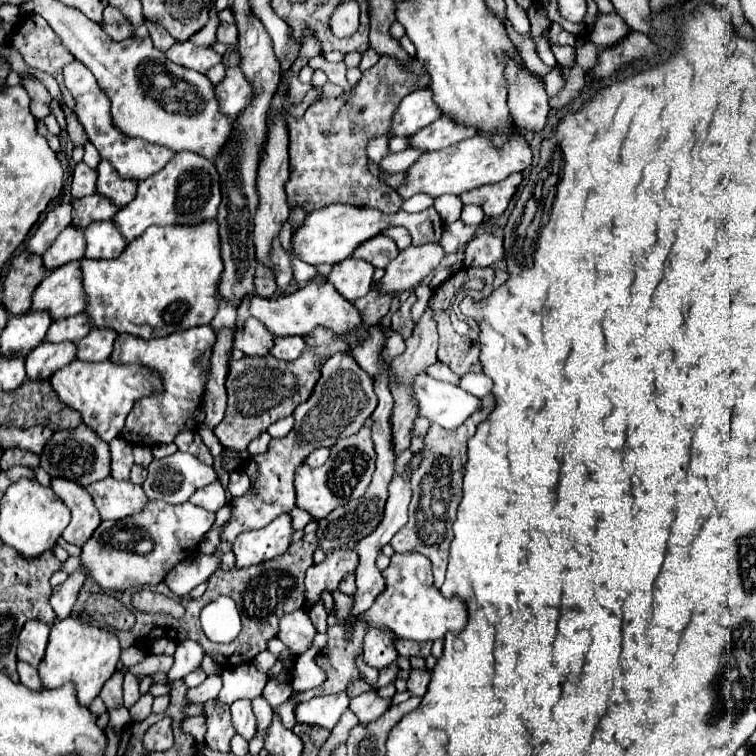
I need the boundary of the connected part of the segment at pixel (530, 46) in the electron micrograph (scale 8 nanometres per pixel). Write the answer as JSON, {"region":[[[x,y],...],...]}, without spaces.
{"region":[[[505,18],[505,28],[507,28],[507,34],[509,34],[511,42],[517,46],[517,50],[519,50],[519,54],[521,54],[521,58],[523,58],[527,70],[545,76],[551,68],[545,66],[545,64],[539,60],[539,56],[537,56],[537,44],[535,44],[533,36],[531,36],[531,34],[519,34],[519,32],[511,26],[511,22],[509,22],[507,18]]]}

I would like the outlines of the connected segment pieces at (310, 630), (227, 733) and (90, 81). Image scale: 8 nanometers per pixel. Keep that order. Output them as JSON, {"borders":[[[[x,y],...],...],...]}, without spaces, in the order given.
{"borders":[[[[297,610],[283,616],[283,620],[279,622],[279,632],[275,634],[275,638],[279,638],[295,656],[303,654],[311,646],[313,636],[315,628],[305,610]]],[[[215,700],[207,702],[205,718],[207,718],[207,742],[211,742],[211,748],[221,746],[223,742],[231,742],[231,734],[235,734],[235,730],[227,706],[217,704]]],[[[71,62],[71,64],[67,64],[65,70],[63,70],[63,74],[65,74],[65,86],[67,86],[67,90],[77,100],[75,114],[77,114],[79,122],[83,124],[89,142],[99,150],[101,158],[109,160],[115,166],[115,170],[119,172],[121,178],[131,178],[131,180],[141,182],[141,180],[153,176],[155,172],[159,172],[175,156],[175,152],[169,150],[169,148],[165,148],[165,146],[151,144],[151,142],[145,142],[141,138],[129,138],[129,136],[125,136],[113,124],[113,120],[111,120],[111,100],[101,90],[101,86],[97,84],[95,76],[91,74],[91,70],[83,62]]]]}

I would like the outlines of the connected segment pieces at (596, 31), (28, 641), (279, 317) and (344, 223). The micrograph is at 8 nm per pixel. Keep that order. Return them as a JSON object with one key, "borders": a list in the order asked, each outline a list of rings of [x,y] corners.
{"borders":[[[[599,12],[591,32],[591,40],[595,42],[595,46],[603,48],[603,44],[615,44],[619,36],[627,36],[627,32],[629,28],[617,12],[609,12],[609,14]]],[[[29,620],[19,634],[17,658],[31,664],[33,668],[37,668],[39,660],[43,660],[43,652],[47,648],[47,636],[49,636],[49,624],[41,622],[41,620]]],[[[315,280],[299,288],[297,292],[275,300],[253,296],[249,302],[249,314],[257,318],[273,336],[305,336],[311,334],[315,326],[325,326],[335,334],[345,336],[351,332],[351,328],[357,328],[361,320],[357,308],[349,300],[343,300],[343,296],[339,296],[339,292],[331,288],[331,284],[325,282],[323,286],[319,286]]],[[[333,204],[327,208],[319,208],[311,214],[305,216],[303,224],[295,230],[291,236],[291,252],[295,258],[307,264],[337,264],[345,258],[351,256],[351,252],[363,242],[369,240],[371,236],[377,236],[389,226],[403,226],[411,232],[413,244],[421,246],[427,242],[437,242],[439,234],[435,234],[435,224],[433,224],[433,210],[423,210],[417,214],[407,214],[407,212],[395,212],[395,214],[383,214],[375,208],[359,208],[351,204]]]]}

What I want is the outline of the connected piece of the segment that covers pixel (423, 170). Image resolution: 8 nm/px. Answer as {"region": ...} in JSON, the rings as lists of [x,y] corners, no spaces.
{"region":[[[519,134],[511,136],[511,144],[507,144],[503,152],[495,152],[495,148],[487,144],[487,140],[479,140],[477,136],[473,136],[469,140],[453,144],[451,148],[445,148],[443,152],[423,154],[411,168],[405,170],[405,184],[397,188],[397,194],[401,196],[401,200],[407,200],[419,192],[429,194],[431,198],[437,198],[441,194],[461,196],[463,192],[485,184],[495,184],[513,172],[525,170],[531,164],[531,158],[531,150]]]}

